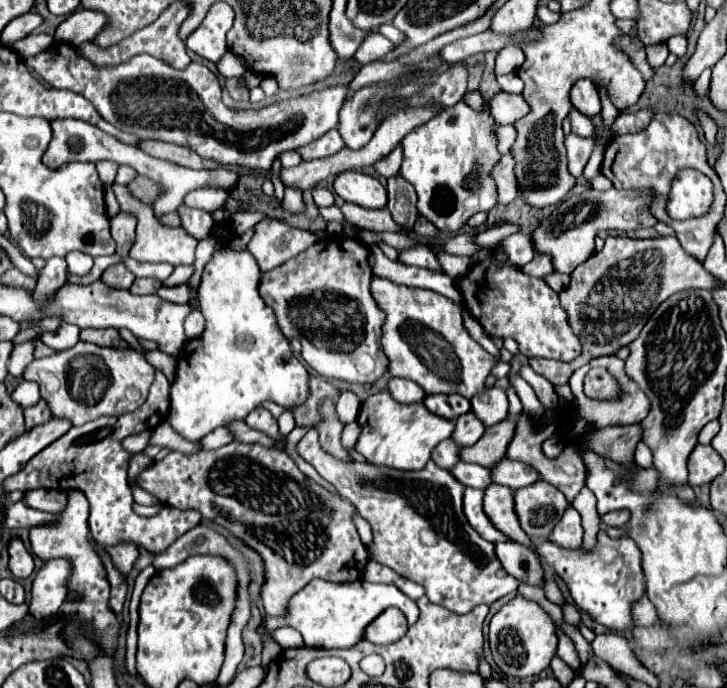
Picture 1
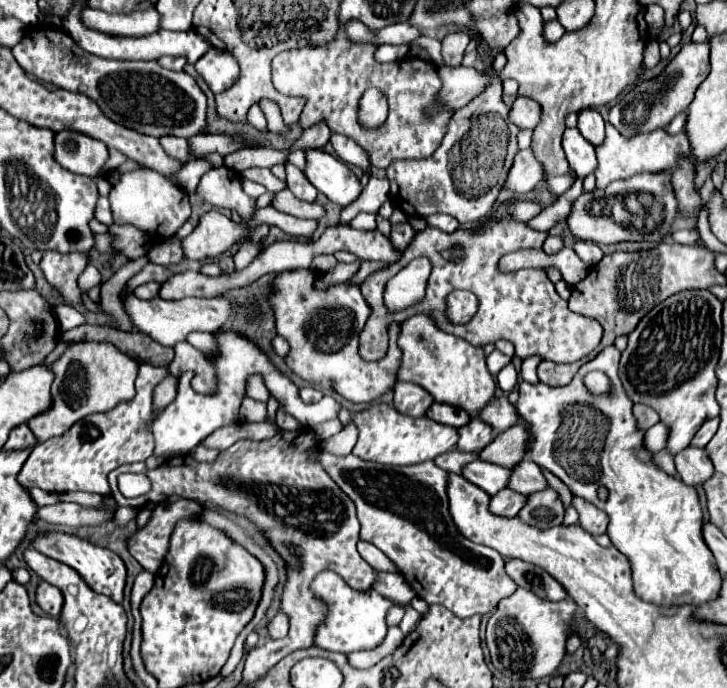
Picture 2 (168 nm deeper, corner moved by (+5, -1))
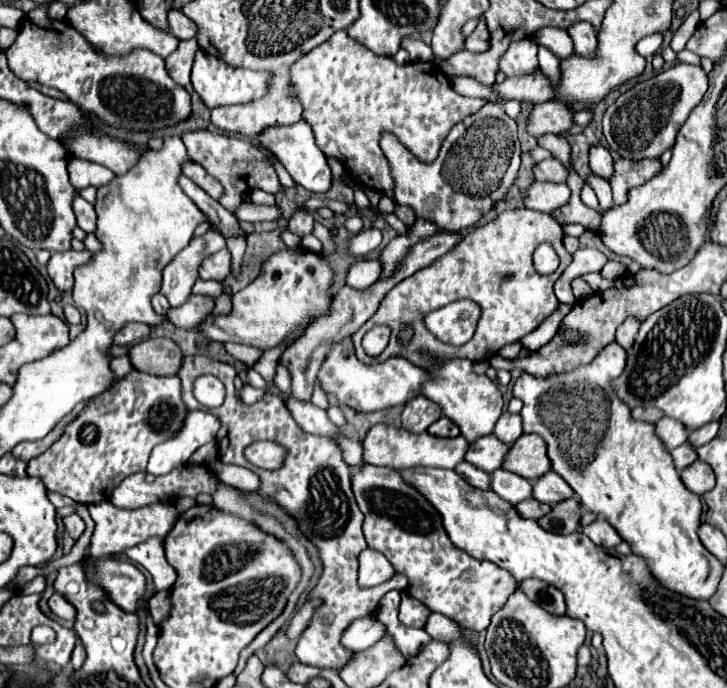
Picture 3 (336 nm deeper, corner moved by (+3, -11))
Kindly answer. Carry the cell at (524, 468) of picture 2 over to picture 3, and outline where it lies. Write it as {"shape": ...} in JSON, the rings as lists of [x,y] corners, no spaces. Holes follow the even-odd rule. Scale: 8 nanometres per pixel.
{"shape":[[[548,472],[544,474],[536,484],[534,484],[534,498],[540,502],[548,502],[548,504],[558,504],[562,500],[568,500],[574,496],[574,490],[568,486],[566,480],[562,480],[562,476],[558,476],[556,472]]]}

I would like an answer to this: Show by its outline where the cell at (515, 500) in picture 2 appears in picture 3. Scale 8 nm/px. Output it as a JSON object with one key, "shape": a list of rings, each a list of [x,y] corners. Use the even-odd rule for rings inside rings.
{"shape":[[[524,500],[520,504],[516,504],[516,510],[524,516],[524,518],[532,518],[532,520],[538,520],[542,518],[544,514],[548,514],[552,510],[550,504],[544,504],[544,502],[538,502],[538,500]]]}

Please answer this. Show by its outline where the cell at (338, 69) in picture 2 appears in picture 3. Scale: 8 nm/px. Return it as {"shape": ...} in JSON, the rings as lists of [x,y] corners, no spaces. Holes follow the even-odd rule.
{"shape":[[[344,30],[336,32],[324,46],[312,48],[292,66],[292,86],[304,106],[302,118],[312,126],[320,150],[342,162],[356,184],[378,192],[394,190],[388,158],[378,146],[384,128],[396,132],[416,158],[434,160],[450,128],[486,104],[482,98],[456,94],[436,62],[412,60],[400,66],[390,56],[368,52]]]}

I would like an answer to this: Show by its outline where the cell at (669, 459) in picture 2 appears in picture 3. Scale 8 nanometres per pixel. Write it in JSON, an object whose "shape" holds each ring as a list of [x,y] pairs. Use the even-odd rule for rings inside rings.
{"shape":[[[684,442],[680,448],[670,450],[670,454],[672,454],[674,466],[676,466],[676,470],[678,470],[678,472],[682,472],[686,466],[690,466],[694,460],[698,460],[696,450],[694,450],[694,448],[692,448],[688,442]]]}

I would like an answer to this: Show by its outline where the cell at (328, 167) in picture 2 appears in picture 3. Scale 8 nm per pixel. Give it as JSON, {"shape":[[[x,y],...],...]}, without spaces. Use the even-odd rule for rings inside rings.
{"shape":[[[300,120],[290,126],[268,126],[260,132],[260,136],[256,136],[256,140],[260,146],[272,152],[272,156],[288,170],[288,174],[296,184],[304,186],[310,192],[326,192],[332,186],[332,176],[330,176],[326,156],[316,146],[314,132],[306,120]]]}

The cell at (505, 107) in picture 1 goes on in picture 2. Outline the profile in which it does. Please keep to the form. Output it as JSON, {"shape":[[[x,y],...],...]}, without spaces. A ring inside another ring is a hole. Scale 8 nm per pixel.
{"shape":[[[518,96],[508,112],[508,120],[512,124],[516,124],[518,128],[534,128],[536,122],[540,118],[540,106],[530,100],[530,98],[524,98],[524,96]]]}

